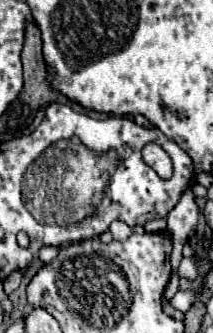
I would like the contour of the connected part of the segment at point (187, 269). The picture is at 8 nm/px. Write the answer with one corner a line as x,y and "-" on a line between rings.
185,257
185,259
181,261
181,265
179,265
179,277
181,277
181,279
189,279
189,281
195,281
195,279
197,279
197,267
195,267
193,259

